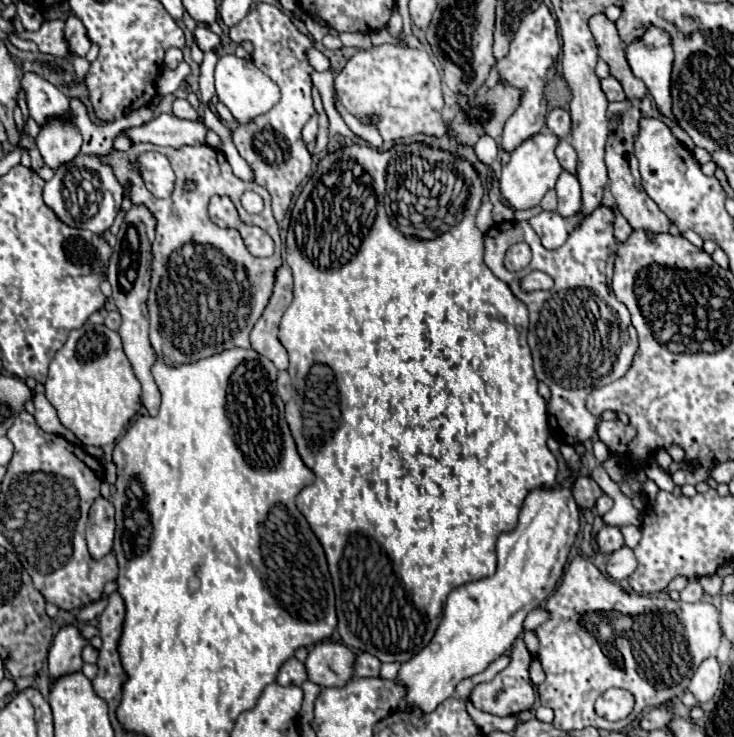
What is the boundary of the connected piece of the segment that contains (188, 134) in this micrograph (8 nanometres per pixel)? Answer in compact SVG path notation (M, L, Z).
M158 115L148 125L126 129L132 143L154 143L164 147L204 145L208 127L204 121L184 121L174 115Z

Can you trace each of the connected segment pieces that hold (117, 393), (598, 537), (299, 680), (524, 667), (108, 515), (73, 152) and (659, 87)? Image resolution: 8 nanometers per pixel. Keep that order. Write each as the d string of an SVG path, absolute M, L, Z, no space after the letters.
M86 323L70 331L66 345L54 355L46 385L46 399L58 411L58 419L82 445L104 447L114 443L126 425L142 409L142 387L122 351L120 335L104 325Z
M602 527L600 531L594 533L594 541L596 541L598 553L604 553L604 555L612 555L624 545L622 533L618 527Z
M290 657L278 671L278 679L276 679L280 685L302 685L306 681L306 669L304 665Z
M518 637L512 651L510 651L510 665L498 673L492 681L488 683L478 683L472 693L470 693L470 703L480 709L480 711L486 711L486 713L492 713L492 715L516 715L520 711L526 711L526 709L532 709L534 703L536 703L536 691L532 687L532 681L530 681L530 653L524 645L524 639Z
M104 497L96 499L96 503L90 509L90 519L86 527L86 541L88 551L92 559L102 559L104 555L112 553L112 541L114 541L114 507Z
M52 119L48 125L42 127L36 145L42 153L44 165L50 169L58 169L64 163L70 163L74 157L80 155L82 137L74 123Z
M646 25L644 27L644 33L640 37L636 37L632 43L626 45L626 59L628 59L628 65L632 69L632 73L644 81L644 85L648 87L650 95L654 97L656 105L660 107L660 111L674 119L672 117L672 111L670 111L670 73L672 73L672 41L668 37L668 33L656 25Z

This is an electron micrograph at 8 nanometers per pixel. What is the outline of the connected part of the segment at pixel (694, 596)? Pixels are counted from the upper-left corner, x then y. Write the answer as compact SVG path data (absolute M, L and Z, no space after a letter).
M692 581L692 583L688 583L686 589L680 591L680 595L682 595L682 597L680 597L682 601L686 601L686 603L696 603L696 601L702 599L704 591L702 591L702 587L700 587L698 581Z

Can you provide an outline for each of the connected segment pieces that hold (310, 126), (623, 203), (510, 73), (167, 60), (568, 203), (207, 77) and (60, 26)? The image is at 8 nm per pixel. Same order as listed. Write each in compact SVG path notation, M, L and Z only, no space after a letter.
M314 115L314 117L304 125L304 129L302 129L302 139L304 139L306 143L312 143L314 137L316 137L316 131L318 131L318 117Z
M628 99L608 103L608 141L606 141L606 167L608 167L608 179L610 179L610 191L616 199L616 205L620 213L628 219L632 229L646 229L652 233L666 233L668 231L668 217L658 209L658 205L646 195L640 171L638 171L638 159L634 155L634 141L638 137L638 125L640 125L640 109L632 105Z
M540 5L534 13L526 15L522 19L520 29L514 35L514 41L510 43L510 51L504 59L500 59L492 69L490 75L486 79L488 87L498 85L500 81L516 87L522 91L520 97L520 105L518 109L512 113L512 117L506 121L504 127L504 135L502 135L502 149L506 151L514 151L522 141L526 141L528 137L540 133L540 129L546 125L546 95L544 95L544 87L552 77L552 67L556 65L560 53L560 39L558 39L558 27L556 21L550 13L550 9L546 5Z
M172 47L166 51L166 57L164 57L164 65L168 69L176 69L178 65L182 63L182 51L178 47Z
M564 169L556 181L556 193L558 193L558 213L564 219L572 219L576 211L580 211L580 183L576 175Z
M206 51L200 63L200 101L206 105L214 97L214 67L218 55L216 51Z
M44 21L38 31L24 33L24 39L34 41L42 53L50 53L56 59L72 59L64 43L64 21Z

